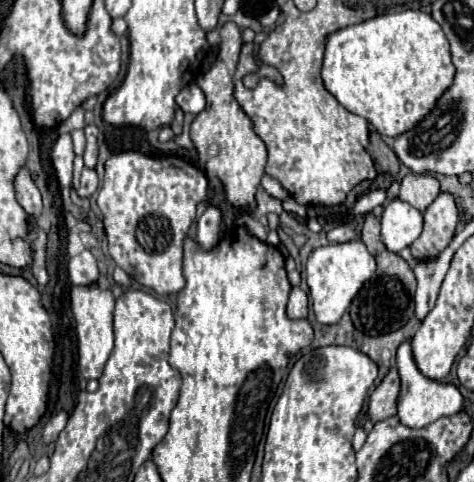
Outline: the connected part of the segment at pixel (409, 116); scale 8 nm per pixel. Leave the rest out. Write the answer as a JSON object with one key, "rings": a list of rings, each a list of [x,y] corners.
{"rings":[[[403,10],[377,16],[355,26],[347,26],[327,38],[323,60],[325,88],[353,114],[363,116],[381,136],[401,136],[413,124],[419,124],[441,98],[441,92],[453,84],[455,68],[449,52],[449,40],[431,14],[421,10]]]}

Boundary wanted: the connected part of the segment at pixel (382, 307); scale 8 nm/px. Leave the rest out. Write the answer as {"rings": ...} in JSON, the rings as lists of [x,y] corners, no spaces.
{"rings":[[[367,214],[363,228],[361,228],[361,240],[365,242],[367,250],[375,256],[377,270],[373,274],[373,280],[369,280],[365,284],[365,288],[359,290],[359,294],[355,296],[355,300],[351,302],[351,308],[349,308],[355,328],[361,330],[363,334],[371,334],[371,336],[377,336],[383,332],[393,332],[407,324],[407,320],[413,316],[413,310],[415,310],[413,296],[415,296],[415,288],[417,288],[413,270],[401,256],[397,256],[385,248],[385,244],[381,242],[379,228],[381,228],[379,218],[375,214]]]}

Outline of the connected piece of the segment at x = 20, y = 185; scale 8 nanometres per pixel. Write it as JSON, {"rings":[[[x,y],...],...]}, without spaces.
{"rings":[[[27,166],[21,168],[21,172],[17,172],[17,176],[13,178],[13,188],[15,188],[17,202],[27,212],[27,216],[37,218],[41,214],[41,194],[39,194]]]}

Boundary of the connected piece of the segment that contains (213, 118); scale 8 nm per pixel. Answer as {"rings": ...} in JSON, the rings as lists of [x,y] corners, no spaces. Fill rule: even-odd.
{"rings":[[[227,22],[221,28],[221,48],[215,63],[197,78],[197,84],[207,98],[207,106],[203,112],[195,116],[191,124],[191,140],[199,152],[201,170],[207,176],[221,178],[221,182],[225,184],[225,196],[233,206],[247,206],[255,200],[255,190],[265,174],[267,164],[265,142],[253,132],[251,118],[243,112],[243,108],[237,104],[233,96],[233,74],[239,60],[241,44],[241,28],[235,22]],[[205,148],[208,154],[215,158],[207,158]]]}

